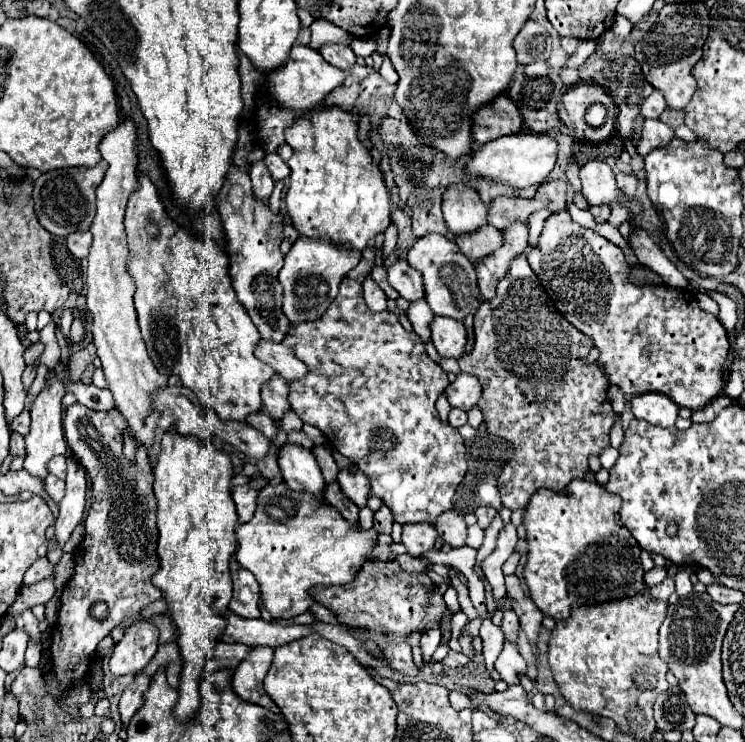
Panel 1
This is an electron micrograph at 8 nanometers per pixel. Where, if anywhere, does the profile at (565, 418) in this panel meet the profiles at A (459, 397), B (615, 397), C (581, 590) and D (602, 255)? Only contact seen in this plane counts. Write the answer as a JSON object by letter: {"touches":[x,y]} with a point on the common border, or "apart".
{"A":{"touches":[478,381]},"B":{"touches":[608,401]},"C":{"touches":[552,489]},"D":{"touches":[554,304]}}

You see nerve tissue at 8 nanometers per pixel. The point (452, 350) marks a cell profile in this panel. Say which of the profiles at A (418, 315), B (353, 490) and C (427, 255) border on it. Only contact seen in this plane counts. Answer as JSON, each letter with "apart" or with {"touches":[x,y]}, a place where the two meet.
{"A":{"touches":[429,326]},"B":"apart","C":{"touches":[449,317]}}

